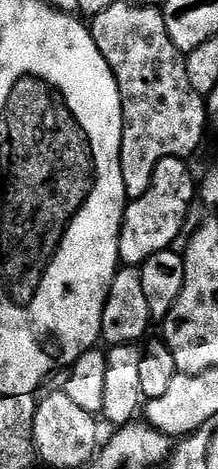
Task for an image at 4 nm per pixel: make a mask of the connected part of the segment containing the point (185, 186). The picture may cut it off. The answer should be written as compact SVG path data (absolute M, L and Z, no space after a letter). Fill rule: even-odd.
M166 158L154 166L150 186L142 198L131 201L125 207L124 221L120 227L120 263L124 266L139 266L159 252L169 251L180 236L184 223L188 220L188 211L192 200L197 199L198 184L192 181L192 172L187 163L178 158Z

